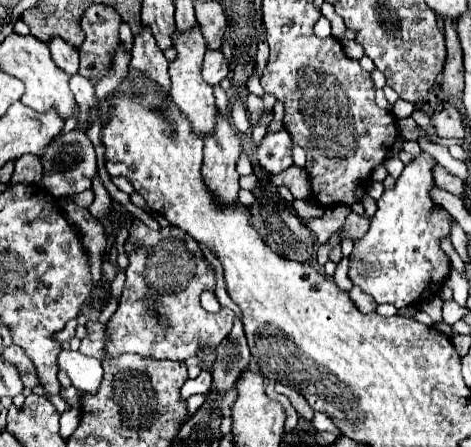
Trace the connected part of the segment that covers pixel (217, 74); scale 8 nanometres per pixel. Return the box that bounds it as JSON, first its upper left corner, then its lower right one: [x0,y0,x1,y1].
[203,51,231,85]

